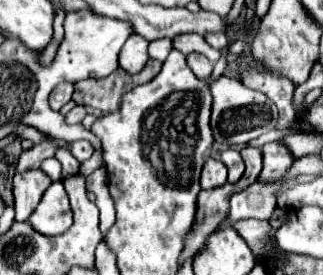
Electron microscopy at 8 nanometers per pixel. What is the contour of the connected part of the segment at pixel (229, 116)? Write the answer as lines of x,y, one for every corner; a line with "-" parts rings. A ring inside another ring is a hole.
218,77
216,81
210,83
210,93
212,93
210,125
212,125
214,141
228,143
232,147
246,145
248,141
258,139
262,133
268,133
276,127
276,121
278,121
276,105
264,93
252,91
252,89
240,85
238,79

